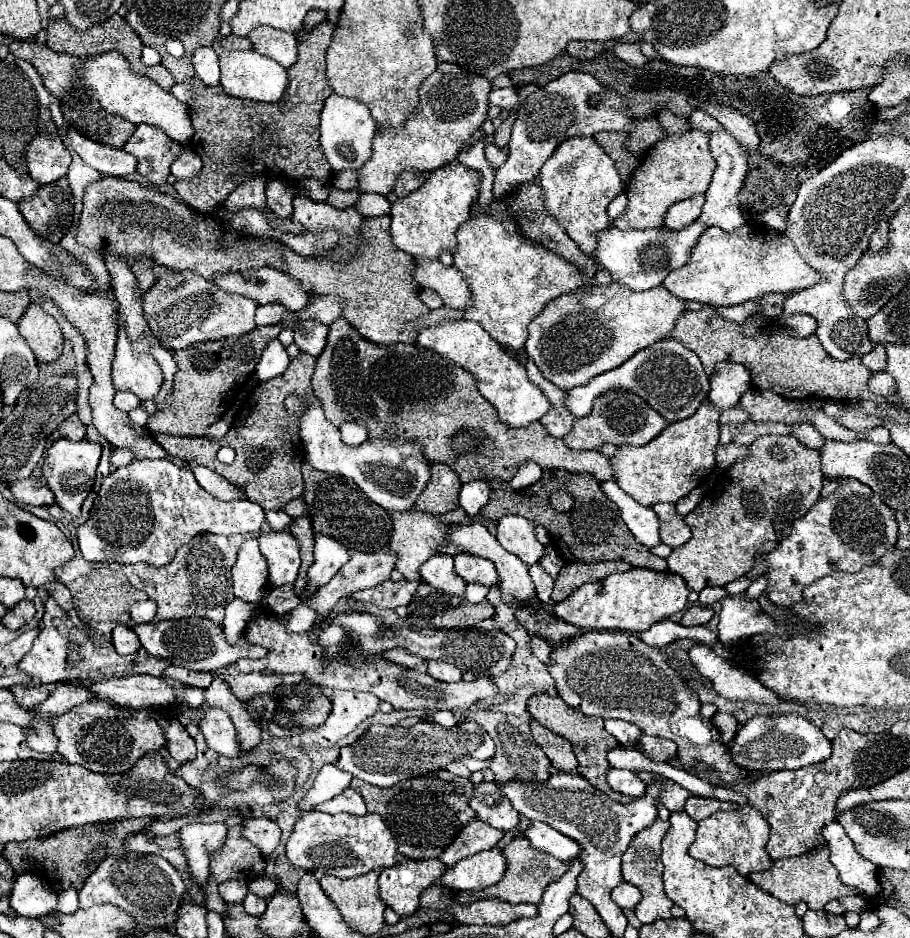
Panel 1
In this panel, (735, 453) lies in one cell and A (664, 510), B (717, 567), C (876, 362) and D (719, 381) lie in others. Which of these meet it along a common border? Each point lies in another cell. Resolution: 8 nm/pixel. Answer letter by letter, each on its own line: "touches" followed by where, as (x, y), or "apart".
A: apart
B: touches (737, 459)
C: apart
D: apart

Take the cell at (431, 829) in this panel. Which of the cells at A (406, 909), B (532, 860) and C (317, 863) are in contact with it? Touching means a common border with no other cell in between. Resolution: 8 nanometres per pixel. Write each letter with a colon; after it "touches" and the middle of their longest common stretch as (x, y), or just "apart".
A: touches (418, 859)
B: apart
C: touches (390, 830)

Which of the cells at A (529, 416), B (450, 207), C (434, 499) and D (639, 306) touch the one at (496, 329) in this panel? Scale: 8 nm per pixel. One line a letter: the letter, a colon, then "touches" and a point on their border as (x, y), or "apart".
A: touches (487, 333)
B: touches (461, 225)
C: apart
D: touches (544, 307)

